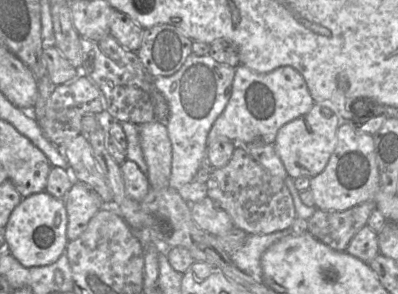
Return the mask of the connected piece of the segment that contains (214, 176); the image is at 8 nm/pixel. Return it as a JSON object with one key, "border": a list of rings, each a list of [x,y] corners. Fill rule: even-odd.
{"border":[[[237,146],[230,161],[222,168],[216,168],[206,182],[208,197],[231,217],[235,228],[245,231],[248,235],[266,235],[291,228],[296,215],[293,198],[284,182],[271,175],[247,152],[245,147]]]}

